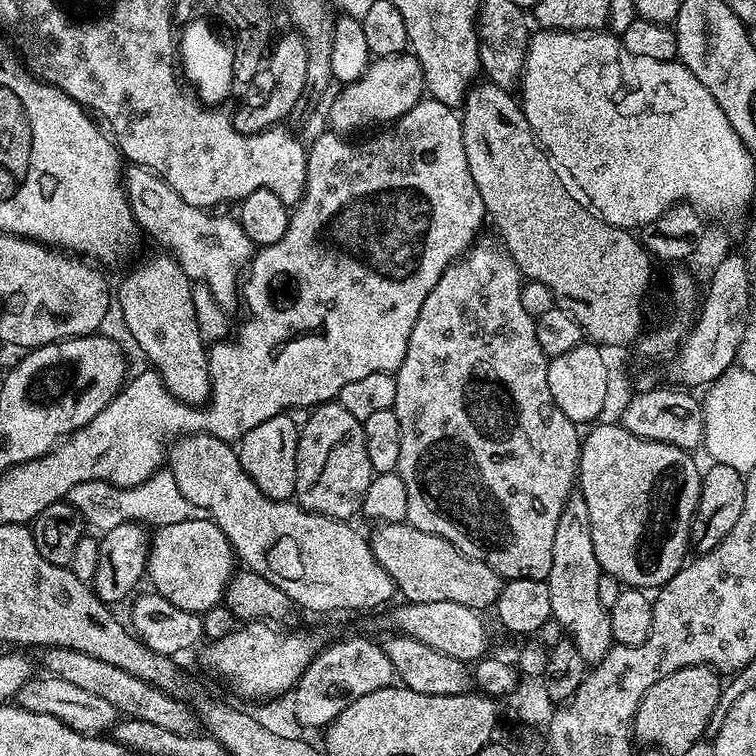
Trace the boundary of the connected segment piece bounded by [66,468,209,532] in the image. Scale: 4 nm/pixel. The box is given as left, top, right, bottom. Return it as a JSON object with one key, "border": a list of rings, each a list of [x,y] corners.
{"border":[[[163,468],[135,488],[114,487],[110,483],[90,482],[79,483],[68,492],[67,503],[78,510],[87,525],[92,525],[98,532],[105,532],[116,526],[143,523],[152,526],[173,524],[174,522],[204,521],[209,519],[208,512],[202,507],[194,506],[178,490],[174,476],[169,469]]]}

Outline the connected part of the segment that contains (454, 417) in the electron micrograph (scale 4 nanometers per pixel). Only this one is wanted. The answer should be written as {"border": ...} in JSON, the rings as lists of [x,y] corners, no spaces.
{"border":[[[473,243],[472,247],[460,259],[453,260],[445,268],[444,273],[438,278],[434,290],[430,290],[426,302],[422,302],[422,310],[410,330],[410,340],[406,346],[406,358],[402,358],[402,366],[394,373],[396,377],[396,397],[392,403],[392,408],[398,414],[398,426],[402,426],[402,450],[398,450],[396,471],[399,472],[402,482],[406,482],[406,498],[408,499],[407,523],[412,524],[418,530],[426,530],[426,534],[438,534],[438,538],[446,538],[446,542],[453,544],[462,554],[466,554],[478,562],[486,562],[486,566],[493,568],[502,578],[507,578],[508,580],[521,580],[522,578],[547,580],[550,574],[550,562],[554,554],[554,529],[558,527],[558,514],[562,514],[562,506],[566,504],[574,488],[574,477],[577,475],[580,466],[582,436],[581,433],[576,433],[579,432],[577,425],[573,424],[570,418],[566,418],[566,414],[562,414],[562,410],[558,410],[558,406],[554,402],[554,394],[550,394],[550,382],[548,381],[548,362],[550,357],[542,350],[542,346],[538,342],[538,334],[536,333],[536,320],[534,316],[528,313],[528,308],[524,305],[524,296],[520,293],[522,277],[519,266],[512,261],[511,254],[505,252],[503,247],[496,245],[495,248],[492,244],[480,243]]]}

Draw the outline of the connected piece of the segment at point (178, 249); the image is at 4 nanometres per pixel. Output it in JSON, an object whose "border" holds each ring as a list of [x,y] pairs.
{"border":[[[129,163],[123,169],[122,179],[124,192],[128,196],[128,205],[132,207],[132,216],[135,217],[137,225],[144,228],[156,240],[165,244],[176,265],[187,274],[189,280],[197,284],[205,284],[214,294],[214,302],[226,310],[232,310],[238,304],[238,289],[242,284],[242,273],[247,269],[253,255],[254,245],[246,230],[242,230],[239,219],[228,216],[212,216],[211,211],[203,208],[190,206],[183,198],[178,198],[174,190],[167,184],[157,172],[144,168],[140,164]]]}

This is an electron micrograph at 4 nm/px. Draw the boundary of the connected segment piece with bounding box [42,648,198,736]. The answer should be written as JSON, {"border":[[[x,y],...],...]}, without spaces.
{"border":[[[69,648],[43,649],[43,671],[50,676],[62,678],[62,682],[71,682],[82,690],[90,690],[100,698],[106,698],[116,708],[117,713],[125,717],[141,719],[145,722],[154,722],[171,733],[189,736],[198,728],[198,717],[189,704],[183,704],[170,694],[142,682],[142,678],[134,678],[134,674],[126,674],[126,670],[118,670],[110,662],[102,662],[102,658],[90,658],[90,654],[82,654],[78,650]]]}

